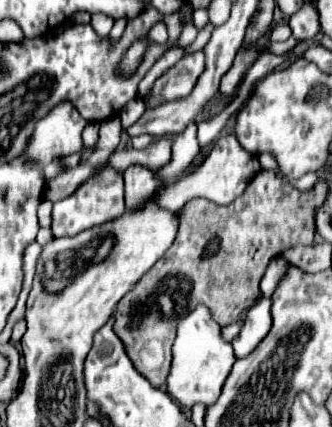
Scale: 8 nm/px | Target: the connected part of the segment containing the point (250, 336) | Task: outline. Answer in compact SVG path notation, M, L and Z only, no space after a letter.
M260 298L244 316L244 324L240 334L232 340L234 352L236 356L248 356L260 342L262 338L268 334L270 326L272 326L272 316L270 316L270 306L272 300L268 298Z

